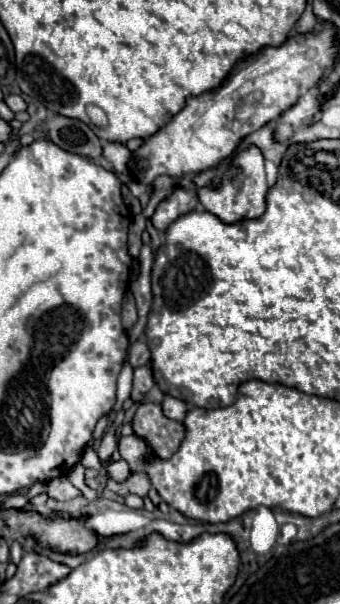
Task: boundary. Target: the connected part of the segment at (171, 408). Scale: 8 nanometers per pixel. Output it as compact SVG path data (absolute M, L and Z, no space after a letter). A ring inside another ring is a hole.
M167 395L165 401L163 401L161 405L163 405L163 413L165 413L169 419L183 421L183 417L185 417L185 413L187 413L187 405L185 405L185 401L179 401L179 399Z

